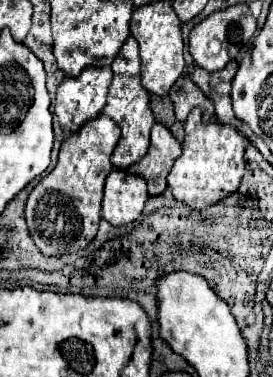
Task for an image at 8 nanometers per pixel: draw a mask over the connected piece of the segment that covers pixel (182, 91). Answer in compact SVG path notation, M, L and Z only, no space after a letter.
M180 76L176 80L176 84L170 90L170 98L174 102L174 112L176 112L176 118L180 122L186 120L188 112L194 106L198 106L202 110L204 122L212 122L212 118L214 118L214 104L212 104L212 100L208 96L204 96L202 90L188 76Z

